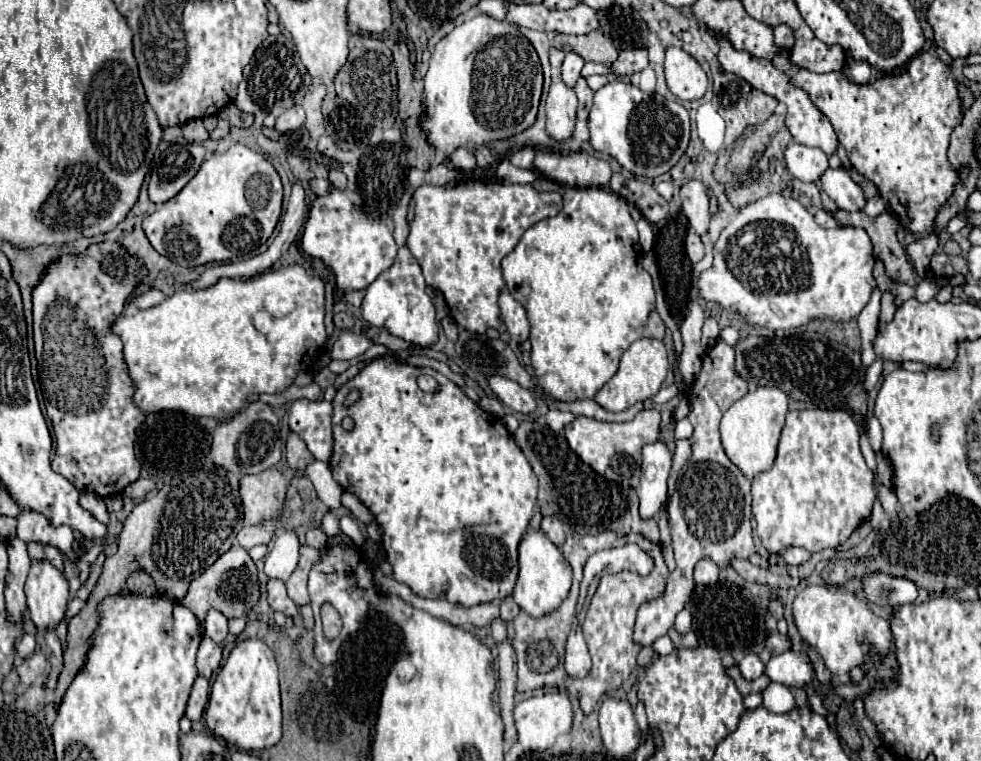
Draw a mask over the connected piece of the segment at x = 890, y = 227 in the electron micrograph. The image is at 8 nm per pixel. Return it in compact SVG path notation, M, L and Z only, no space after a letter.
M837 211L836 219L842 225L864 227L868 231L872 245L874 245L874 255L878 259L882 259L882 263L886 267L886 275L890 279L908 283L912 287L916 285L916 271L910 265L908 255L896 237L898 229L902 229L902 223L898 221L898 217L894 217L892 213L884 213L876 219L868 219L868 215L864 215L864 211L858 211L858 213Z

